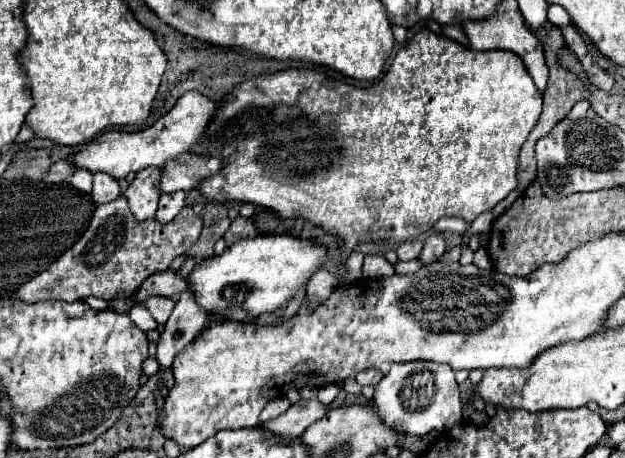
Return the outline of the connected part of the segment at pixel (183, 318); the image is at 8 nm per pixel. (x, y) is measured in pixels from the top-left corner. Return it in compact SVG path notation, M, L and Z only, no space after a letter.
M188 290L182 292L168 322L164 324L164 332L160 334L158 354L156 354L160 366L168 368L174 356L206 330L208 322L210 314L196 304L196 296L192 296L192 292Z

